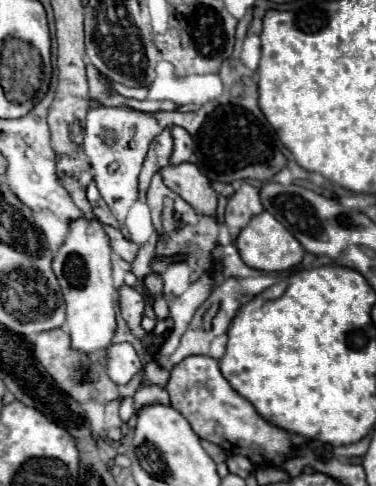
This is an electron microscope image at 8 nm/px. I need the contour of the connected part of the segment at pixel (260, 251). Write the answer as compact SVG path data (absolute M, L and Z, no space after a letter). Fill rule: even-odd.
M261 212L261 214L253 216L253 220L237 234L235 246L241 252L241 260L245 260L245 264L249 264L251 268L263 270L263 272L287 270L287 268L299 264L305 254L305 248L297 242L297 238L279 220L275 220L269 212Z

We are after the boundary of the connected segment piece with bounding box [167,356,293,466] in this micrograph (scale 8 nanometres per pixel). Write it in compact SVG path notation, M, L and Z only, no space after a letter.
M189 356L177 364L171 370L167 392L171 396L171 406L189 420L199 438L215 442L227 452L243 454L255 466L263 466L267 462L281 464L293 450L291 434L261 418L253 404L229 386L219 370L219 362L209 356Z

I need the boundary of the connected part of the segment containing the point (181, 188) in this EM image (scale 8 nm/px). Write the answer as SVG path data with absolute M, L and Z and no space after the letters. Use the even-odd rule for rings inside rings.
M171 164L161 168L159 174L163 178L163 184L175 194L179 194L185 202L189 202L197 214L215 216L217 194L195 164Z

